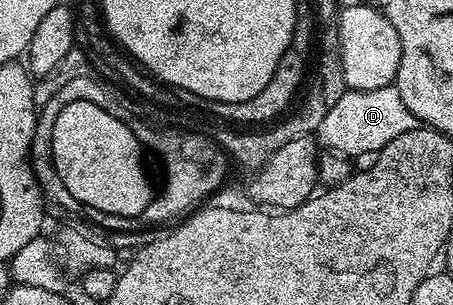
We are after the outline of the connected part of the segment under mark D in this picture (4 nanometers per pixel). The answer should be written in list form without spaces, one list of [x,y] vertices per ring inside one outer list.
[[[395,86],[379,90],[346,90],[339,102],[328,105],[326,117],[315,136],[328,151],[358,158],[380,152],[391,138],[399,138],[399,134],[407,134],[407,130],[415,130],[418,126],[415,114],[403,106],[403,98],[399,98],[399,90]]]

